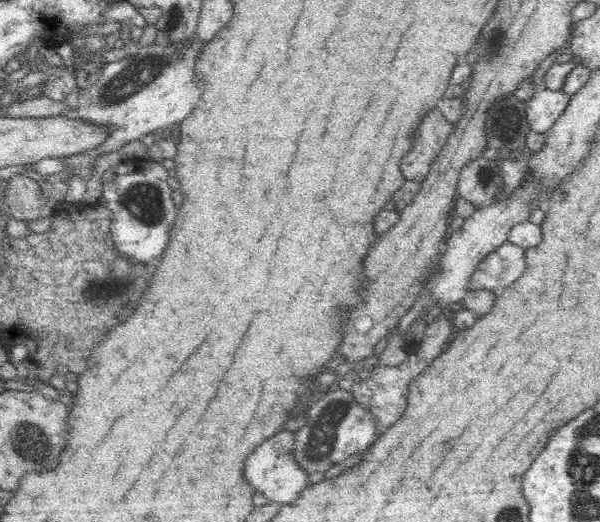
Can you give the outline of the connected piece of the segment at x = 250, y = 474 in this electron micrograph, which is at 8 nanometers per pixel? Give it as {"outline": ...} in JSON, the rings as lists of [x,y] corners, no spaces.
{"outline":[[[293,431],[279,432],[265,440],[245,462],[245,480],[255,491],[263,492],[268,502],[289,504],[297,500],[303,489],[307,488],[308,474],[295,461],[295,435]]]}

